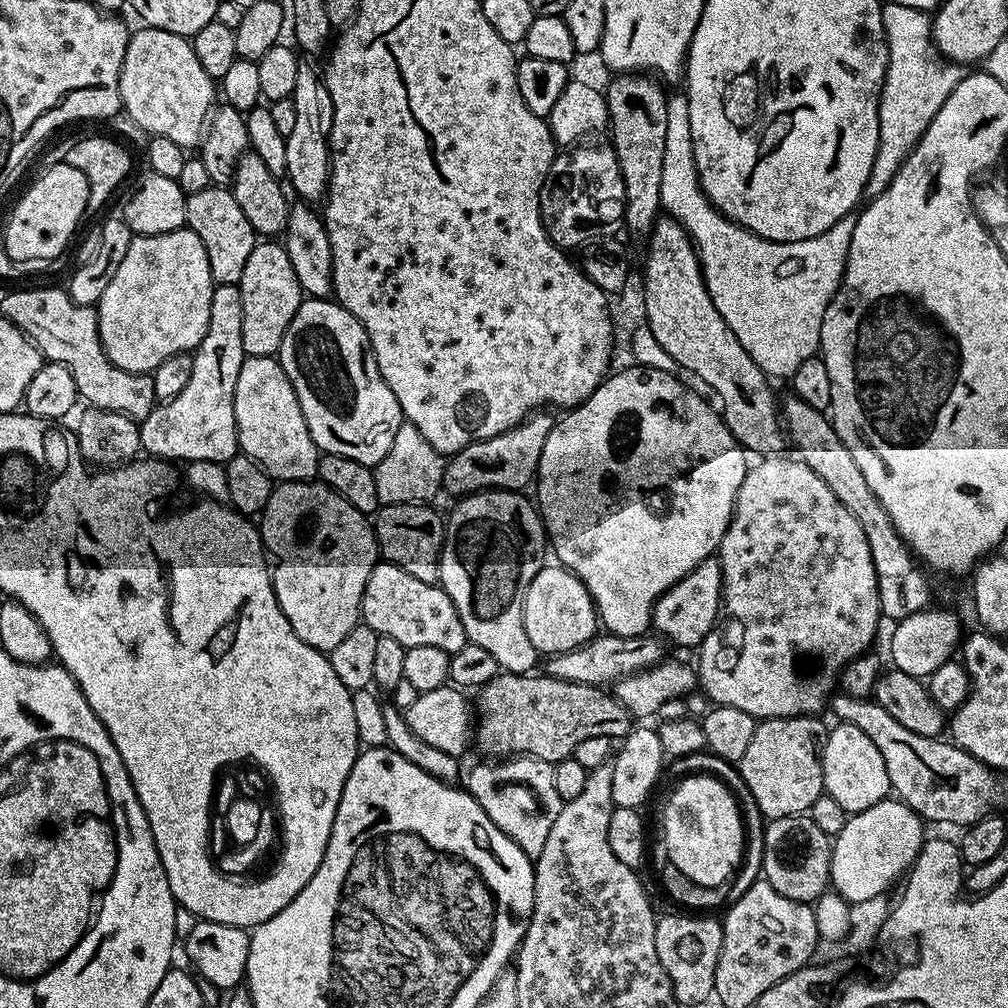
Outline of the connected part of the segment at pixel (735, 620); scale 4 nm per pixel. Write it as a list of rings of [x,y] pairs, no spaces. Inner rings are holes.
[[[772,454],[761,464],[753,463],[744,476],[742,486],[736,495],[736,505],[732,511],[732,521],[722,538],[718,549],[718,559],[722,570],[722,608],[728,612],[729,624],[724,629],[713,630],[706,634],[700,643],[698,655],[698,684],[706,695],[712,699],[713,705],[725,704],[734,706],[738,710],[746,710],[746,714],[756,717],[757,721],[786,718],[787,716],[811,716],[823,713],[830,697],[833,695],[832,687],[838,684],[841,672],[853,659],[867,653],[873,646],[872,639],[876,636],[876,627],[882,621],[880,599],[878,598],[878,578],[874,574],[874,558],[870,558],[870,546],[866,543],[866,534],[862,534],[862,526],[858,526],[858,518],[834,498],[834,490],[810,470],[803,460],[793,458],[787,460],[787,455]]]

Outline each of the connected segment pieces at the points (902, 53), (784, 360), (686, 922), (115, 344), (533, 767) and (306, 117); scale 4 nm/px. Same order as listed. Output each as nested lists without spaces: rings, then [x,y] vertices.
[[[888,2],[882,7],[882,26],[884,27],[884,41],[888,44],[888,65],[884,75],[884,85],[880,91],[878,154],[874,158],[874,166],[868,179],[866,192],[869,197],[877,196],[892,181],[912,147],[922,138],[926,126],[930,126],[934,114],[942,110],[942,102],[950,98],[954,86],[958,86],[958,82],[966,75],[965,65],[941,56],[940,51],[937,50],[932,39],[932,22],[929,13],[922,10],[910,10],[910,6],[894,6]]]
[[[684,94],[668,96],[666,155],[662,158],[660,206],[671,219],[676,220],[688,231],[688,236],[696,248],[696,255],[700,258],[700,269],[704,271],[706,290],[714,306],[718,306],[718,314],[726,318],[726,326],[734,330],[734,338],[742,342],[746,354],[754,358],[757,366],[764,370],[765,376],[775,378],[779,372],[784,372],[784,376],[790,378],[794,370],[798,370],[798,366],[806,362],[806,358],[817,355],[826,306],[834,298],[834,294],[840,288],[840,281],[844,279],[844,267],[848,261],[855,219],[840,220],[834,226],[830,226],[830,230],[798,242],[764,240],[761,236],[746,230],[741,224],[727,220],[709,202],[700,185],[694,162],[694,142],[690,138],[688,97]]]
[[[680,914],[684,916],[663,916],[656,921],[656,949],[658,958],[666,970],[676,995],[677,1005],[700,1004],[713,995],[714,970],[718,966],[718,954],[722,950],[724,925],[719,919],[711,920],[708,914]]]
[[[185,226],[153,236],[133,235],[130,250],[122,257],[114,278],[106,285],[100,303],[95,305],[98,318],[98,334],[102,350],[114,366],[127,372],[151,374],[166,358],[179,352],[192,352],[206,338],[210,326],[210,302],[212,301],[212,275],[210,258],[202,238]]]
[[[518,756],[505,759],[503,762],[480,762],[472,769],[467,769],[466,790],[482,806],[482,810],[514,842],[530,857],[542,854],[542,846],[546,846],[546,838],[550,834],[550,826],[554,826],[554,818],[558,818],[562,801],[554,786],[554,767],[545,760],[536,760],[533,756]]]
[[[301,62],[298,66],[298,75],[294,81],[294,90],[290,99],[294,102],[298,119],[294,121],[290,134],[284,138],[286,142],[284,176],[290,188],[290,183],[292,183],[292,188],[300,195],[297,197],[301,201],[320,202],[325,199],[326,185],[330,175],[328,135],[332,132],[334,122],[334,102],[330,98],[330,90],[324,84],[321,73],[315,72],[308,62]]]

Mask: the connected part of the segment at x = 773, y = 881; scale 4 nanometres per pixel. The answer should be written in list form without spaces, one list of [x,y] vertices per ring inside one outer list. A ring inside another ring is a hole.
[[[811,815],[787,816],[777,820],[768,820],[768,829],[764,832],[764,872],[763,879],[767,880],[778,894],[790,898],[794,902],[812,904],[820,899],[830,888],[832,874],[832,846],[833,841],[818,826],[814,826]]]

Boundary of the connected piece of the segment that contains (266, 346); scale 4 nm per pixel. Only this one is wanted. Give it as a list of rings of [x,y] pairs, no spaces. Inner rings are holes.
[[[257,243],[256,248],[250,250],[250,258],[246,258],[238,287],[242,294],[242,346],[245,356],[276,356],[301,300],[305,299],[304,291],[298,286],[298,277],[290,267],[290,258],[286,258],[283,243]]]

